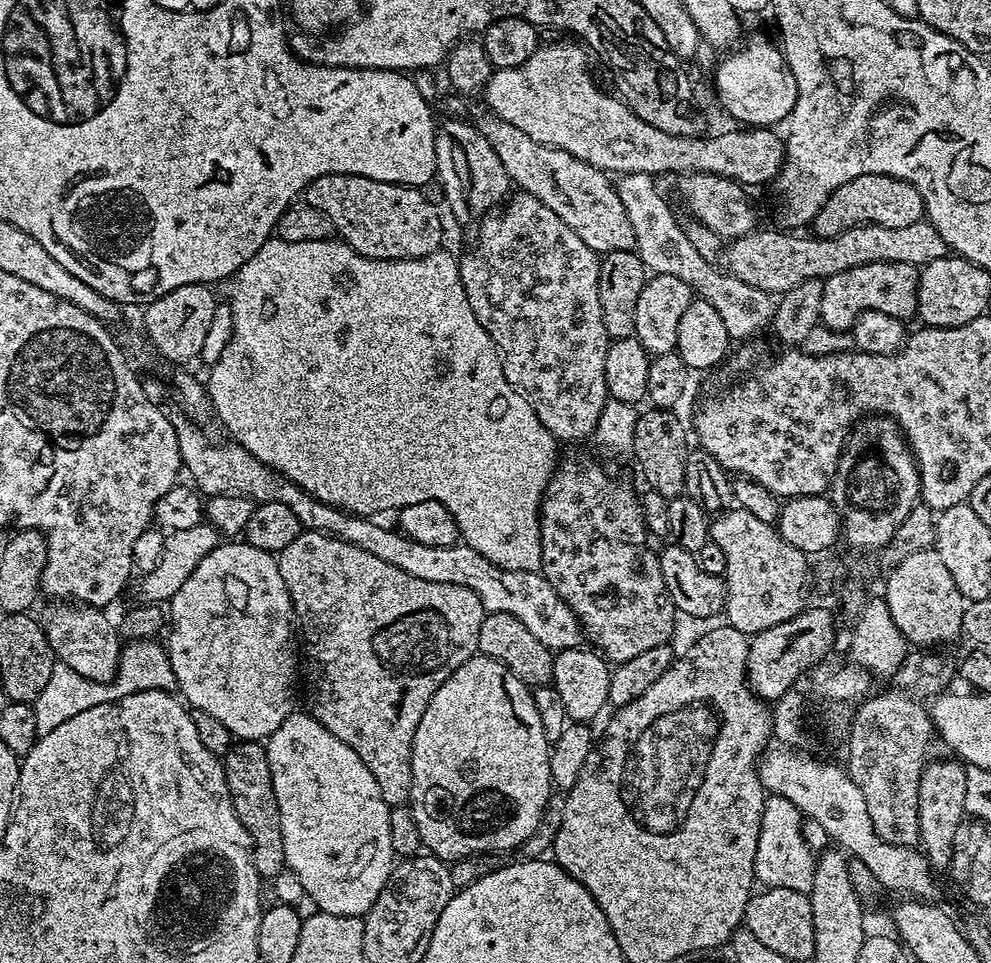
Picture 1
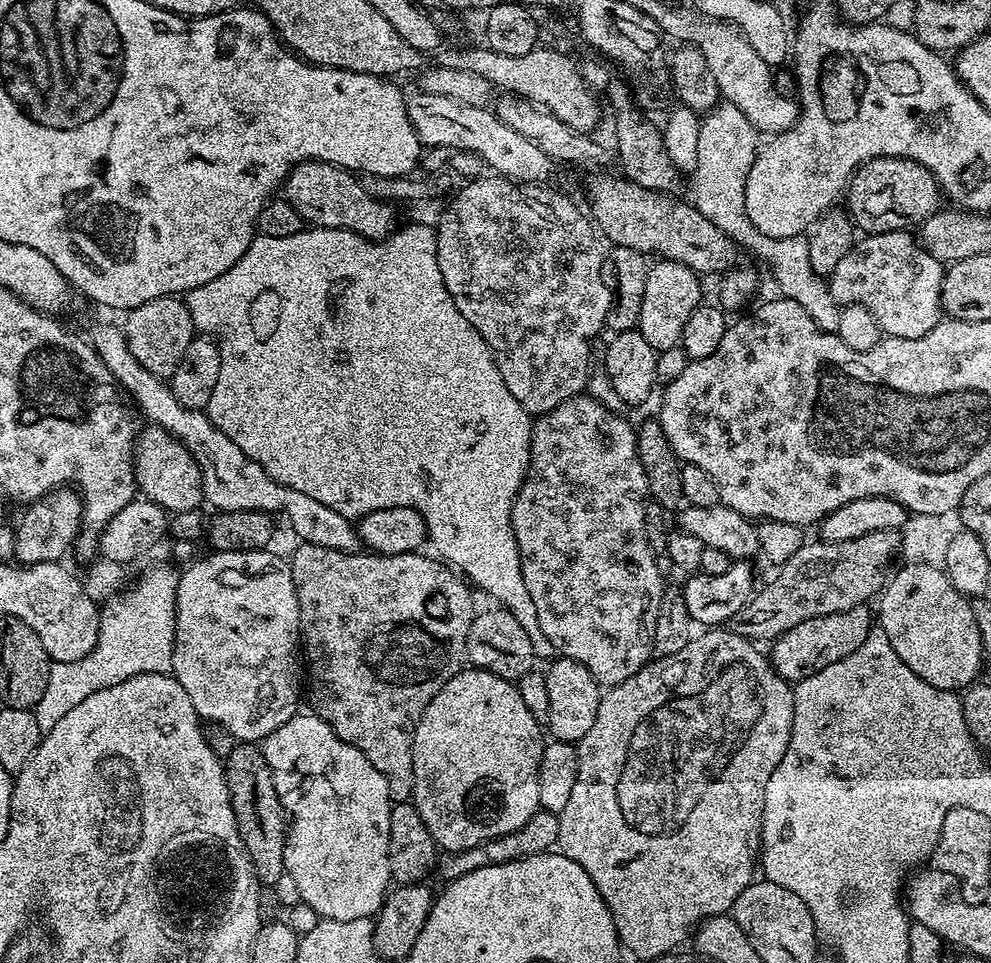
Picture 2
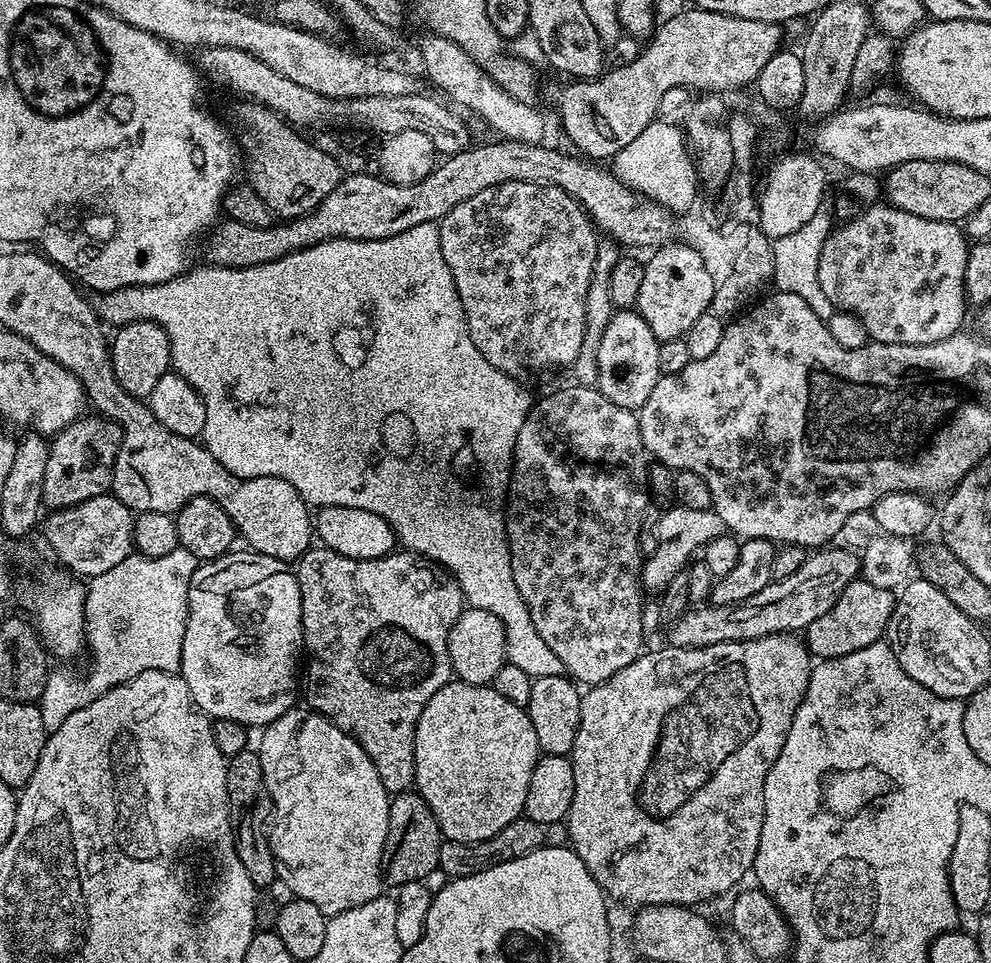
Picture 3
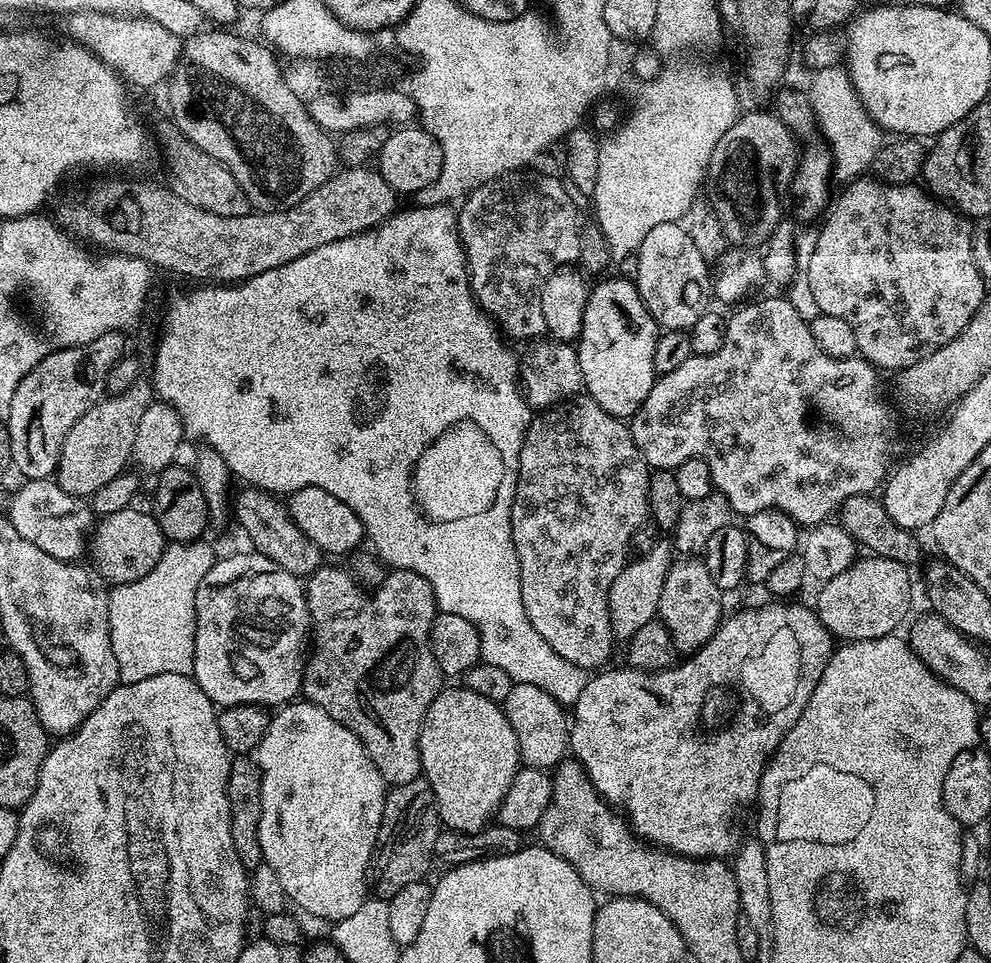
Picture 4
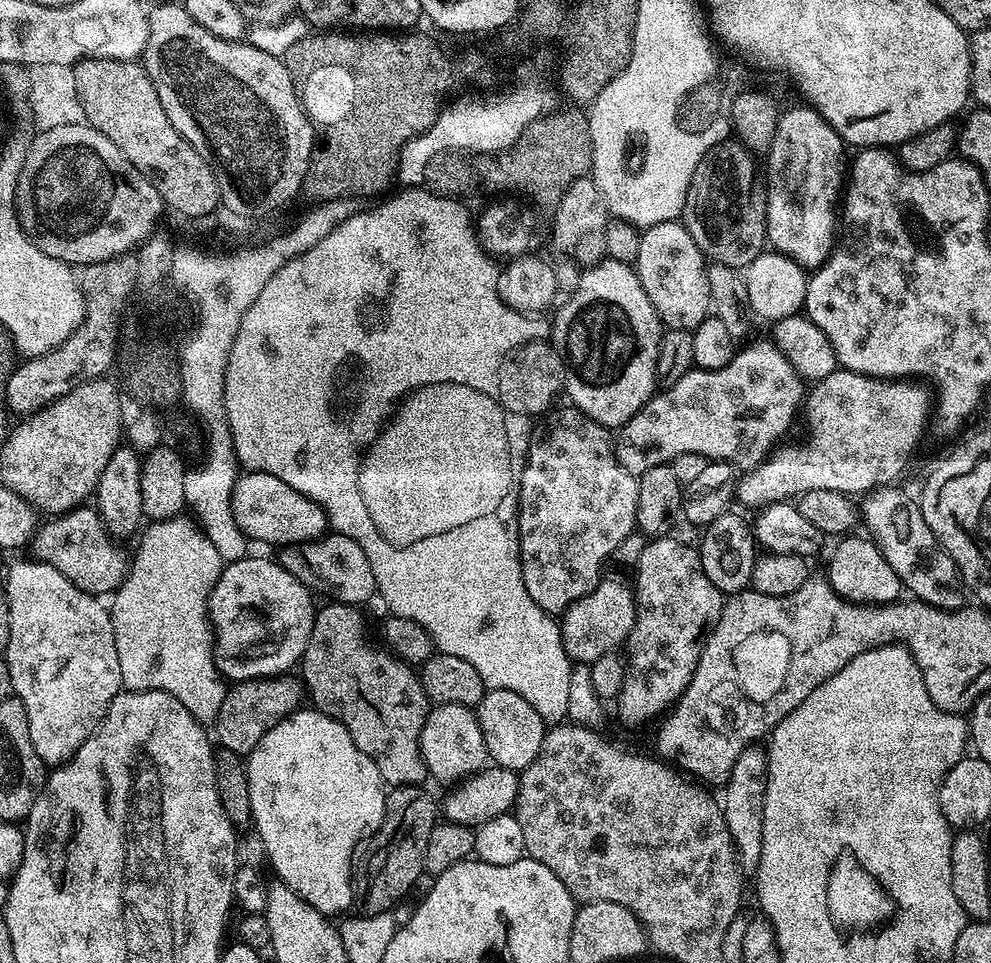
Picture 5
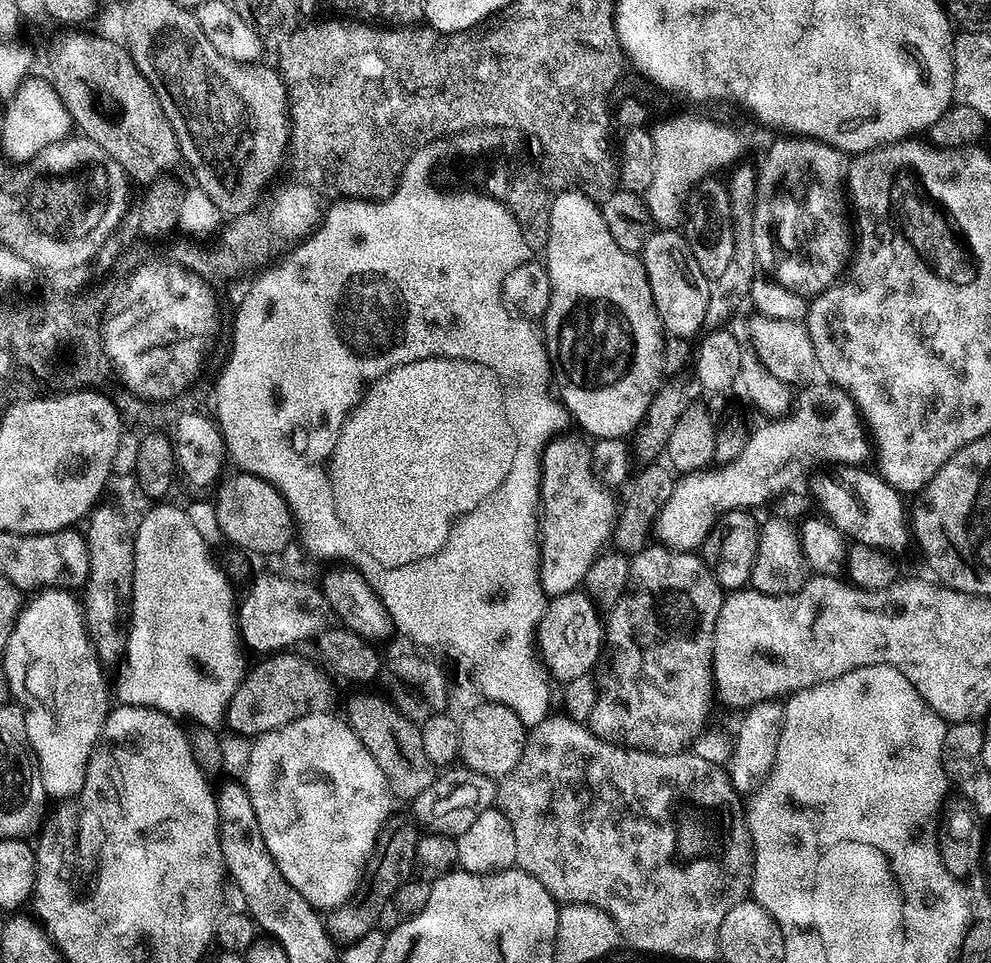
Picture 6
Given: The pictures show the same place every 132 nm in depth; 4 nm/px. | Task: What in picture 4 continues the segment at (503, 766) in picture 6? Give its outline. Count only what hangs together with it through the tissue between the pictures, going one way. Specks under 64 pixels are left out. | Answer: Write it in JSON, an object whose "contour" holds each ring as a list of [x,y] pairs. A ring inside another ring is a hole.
{"contour":[[[513,683],[502,707],[518,738],[521,761],[530,768],[555,769],[570,752],[570,716],[565,705],[542,690],[542,686]]]}

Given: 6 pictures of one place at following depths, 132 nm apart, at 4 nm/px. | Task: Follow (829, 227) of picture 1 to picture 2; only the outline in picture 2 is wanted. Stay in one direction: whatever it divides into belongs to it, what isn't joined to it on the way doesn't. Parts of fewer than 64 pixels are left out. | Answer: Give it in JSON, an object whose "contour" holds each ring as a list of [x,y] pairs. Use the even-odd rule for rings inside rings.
{"contour":[[[879,156],[873,160],[865,159],[860,167],[852,173],[852,178],[848,182],[846,189],[846,211],[852,218],[852,223],[856,225],[861,233],[871,234],[874,232],[899,232],[902,224],[900,220],[916,220],[923,222],[934,213],[941,211],[942,193],[940,185],[937,184],[934,174],[926,170],[917,160],[907,160],[897,156]]]}

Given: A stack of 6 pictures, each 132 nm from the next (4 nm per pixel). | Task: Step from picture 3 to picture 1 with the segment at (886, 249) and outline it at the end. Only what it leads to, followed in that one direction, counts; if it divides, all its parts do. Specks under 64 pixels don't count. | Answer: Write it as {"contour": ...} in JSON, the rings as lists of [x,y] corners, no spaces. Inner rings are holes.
{"contour":[[[878,262],[834,274],[824,281],[822,294],[822,314],[820,319],[827,328],[835,332],[846,332],[851,329],[856,315],[866,310],[882,310],[905,322],[916,316],[916,295],[920,274],[915,264],[902,262]]]}

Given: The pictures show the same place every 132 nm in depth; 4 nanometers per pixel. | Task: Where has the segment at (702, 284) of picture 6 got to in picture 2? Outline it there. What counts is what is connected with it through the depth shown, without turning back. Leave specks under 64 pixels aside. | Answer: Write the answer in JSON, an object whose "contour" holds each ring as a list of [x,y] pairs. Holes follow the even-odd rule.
{"contour":[[[661,259],[649,267],[638,330],[656,353],[679,345],[682,326],[686,326],[690,314],[694,314],[694,310],[702,302],[700,280],[701,277],[692,268],[673,260]]]}

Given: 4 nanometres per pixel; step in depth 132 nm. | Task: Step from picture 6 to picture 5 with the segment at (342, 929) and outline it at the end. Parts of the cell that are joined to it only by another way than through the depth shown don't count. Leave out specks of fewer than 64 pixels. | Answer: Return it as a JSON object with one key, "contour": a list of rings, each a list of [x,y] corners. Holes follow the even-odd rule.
{"contour":[[[411,784],[405,788],[392,788],[387,793],[384,801],[384,820],[375,836],[371,837],[372,861],[368,864],[368,885],[364,888],[363,911],[369,916],[392,912],[395,904],[419,882],[420,876],[425,875],[424,855],[426,854],[426,842],[430,839],[430,830],[438,822],[438,804],[428,797],[427,787]]]}

